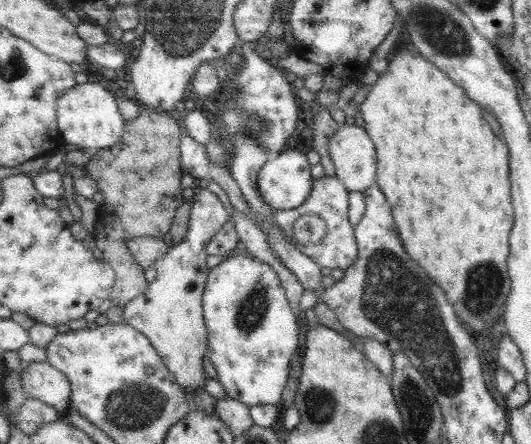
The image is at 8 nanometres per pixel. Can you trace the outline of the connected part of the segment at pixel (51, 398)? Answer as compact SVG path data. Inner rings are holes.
M33 362L22 371L20 382L25 396L45 401L55 410L65 413L69 409L72 397L72 384L67 375L49 362Z

